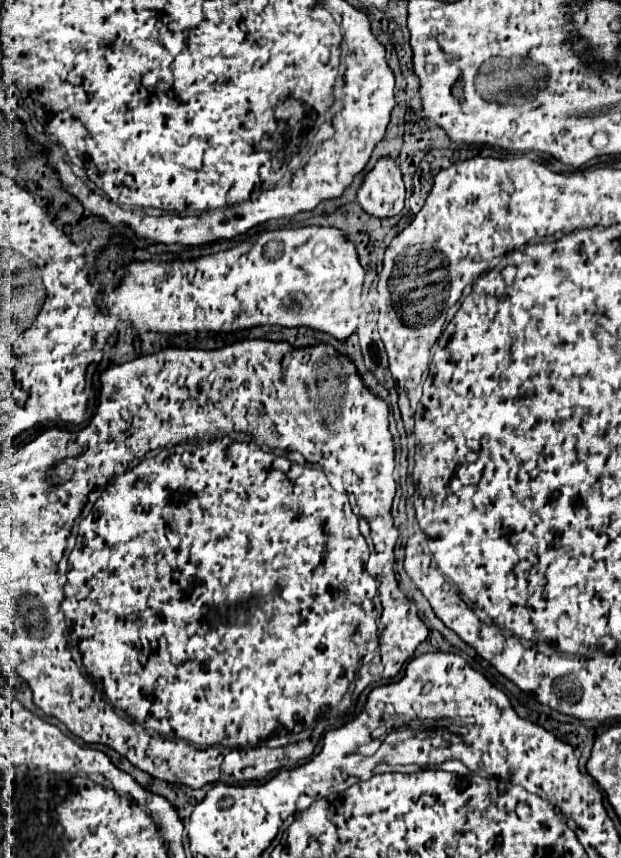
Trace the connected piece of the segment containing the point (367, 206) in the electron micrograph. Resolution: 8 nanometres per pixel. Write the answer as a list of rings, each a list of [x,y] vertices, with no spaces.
[[[381,157],[373,171],[367,173],[359,193],[359,205],[373,217],[395,217],[403,211],[405,185],[401,171],[391,157]]]

